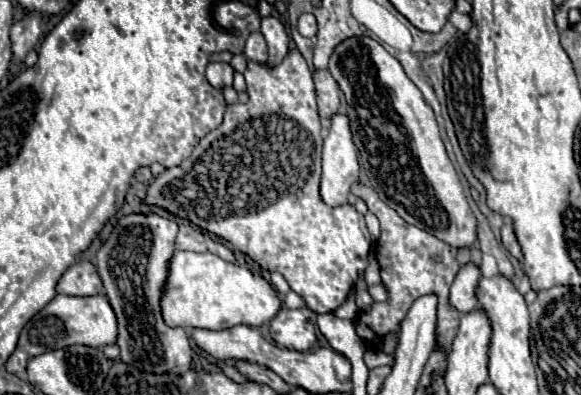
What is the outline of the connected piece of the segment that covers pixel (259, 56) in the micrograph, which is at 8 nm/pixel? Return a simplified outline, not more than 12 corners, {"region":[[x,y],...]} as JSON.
{"region":[[251,33],[245,57],[267,63],[267,45],[261,33]]}

